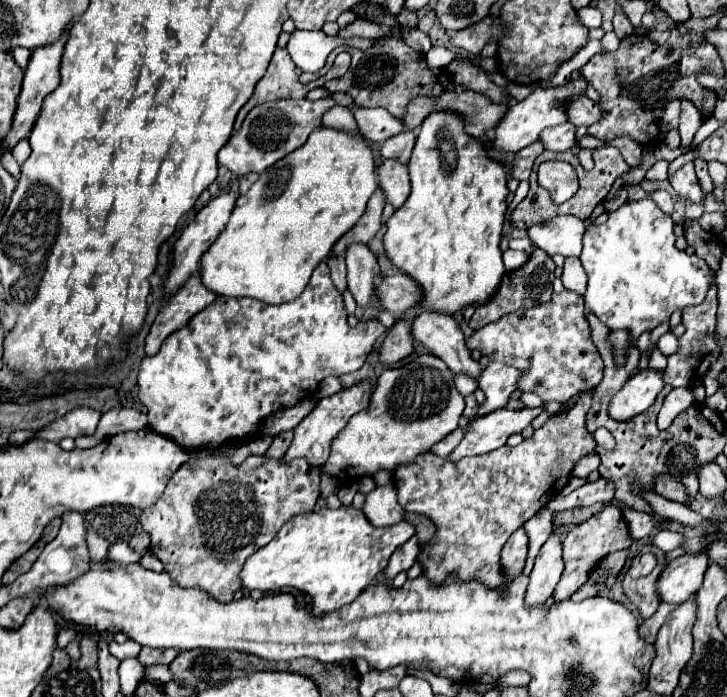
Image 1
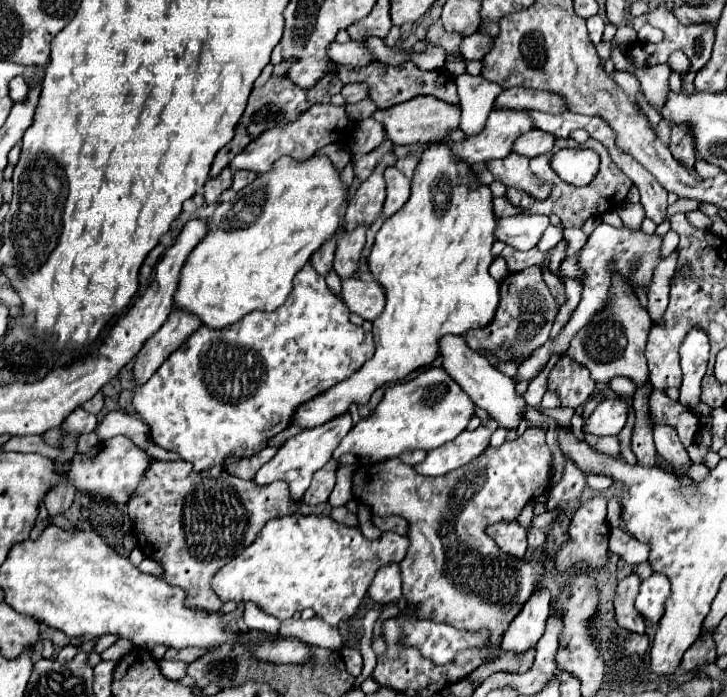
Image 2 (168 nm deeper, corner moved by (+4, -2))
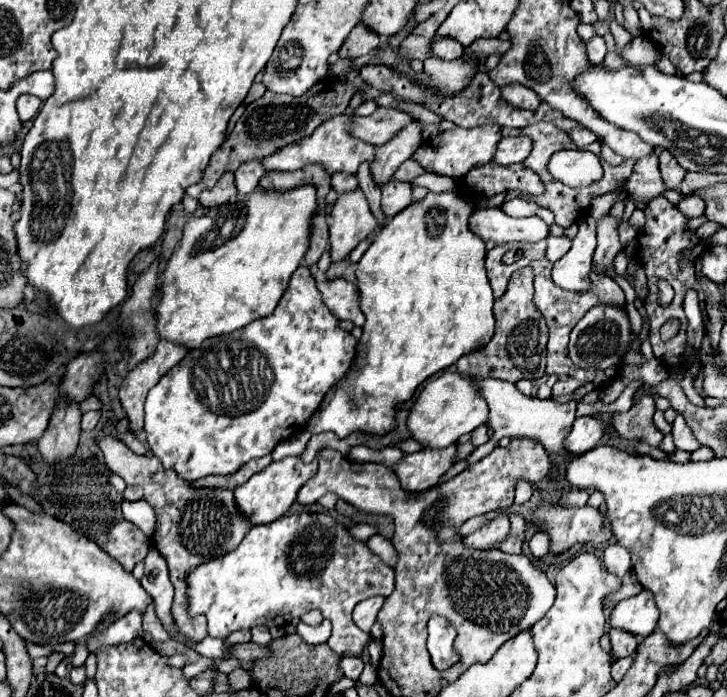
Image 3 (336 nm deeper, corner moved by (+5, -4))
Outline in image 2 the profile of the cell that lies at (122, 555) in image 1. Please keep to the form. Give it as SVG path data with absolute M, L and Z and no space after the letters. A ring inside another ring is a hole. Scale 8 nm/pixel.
M143 559L143 563L139 565L139 569L143 573L149 573L149 575L155 575L155 577L163 579L163 567L157 561L153 561L153 559Z

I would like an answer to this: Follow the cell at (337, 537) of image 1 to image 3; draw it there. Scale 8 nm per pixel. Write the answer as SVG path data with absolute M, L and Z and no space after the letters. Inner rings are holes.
M300 513L284 515L272 523L254 525L248 535L242 539L236 551L228 555L202 563L192 569L188 575L188 597L190 597L190 615L204 613L208 617L208 635L226 637L238 629L250 629L254 625L278 625L300 619L312 609L320 609L324 619L332 623L332 635L328 645L334 653L342 655L360 655L368 645L370 633L358 629L352 621L352 609L374 595L388 597L394 591L394 569L386 565L378 555L374 555L366 543L356 541L344 525L340 525L328 513Z

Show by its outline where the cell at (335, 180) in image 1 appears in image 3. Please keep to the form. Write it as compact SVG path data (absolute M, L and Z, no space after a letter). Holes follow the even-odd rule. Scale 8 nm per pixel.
M308 183L288 191L256 189L248 201L226 203L224 207L210 209L204 217L188 221L184 227L184 237L162 273L162 301L156 309L160 337L192 349L200 347L208 337L232 333L254 319L268 317L310 247L312 219L316 213L316 187Z

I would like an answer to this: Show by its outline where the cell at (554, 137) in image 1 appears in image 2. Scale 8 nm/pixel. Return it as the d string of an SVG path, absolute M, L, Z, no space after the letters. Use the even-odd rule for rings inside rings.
M531 129L529 133L517 137L517 141L513 143L513 151L511 153L525 155L525 157L533 159L537 155L549 153L553 149L553 141L555 141L555 135L539 131L539 129Z

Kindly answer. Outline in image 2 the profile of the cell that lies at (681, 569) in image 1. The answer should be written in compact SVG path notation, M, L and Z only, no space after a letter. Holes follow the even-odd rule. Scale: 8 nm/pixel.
M653 573L649 579L645 579L639 587L639 595L635 601L635 609L651 623L659 623L663 617L663 603L671 595L669 579L661 573Z

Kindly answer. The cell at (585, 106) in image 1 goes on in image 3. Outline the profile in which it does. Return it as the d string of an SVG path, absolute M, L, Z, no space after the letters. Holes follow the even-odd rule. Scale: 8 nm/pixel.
M518 83L502 87L502 95L504 95L504 101L520 109L536 109L540 105L540 97L532 89Z

